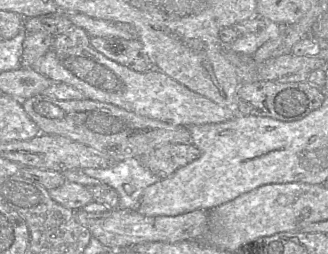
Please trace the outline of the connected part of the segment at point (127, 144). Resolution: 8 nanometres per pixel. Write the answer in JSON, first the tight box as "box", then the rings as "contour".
{"box":[22,94,192,165],"contour":[[[44,94],[22,100],[22,103],[40,133],[64,136],[84,144],[105,157],[112,165],[139,157],[163,144],[192,142],[188,127],[140,116],[110,103],[88,98],[62,101]]]}

